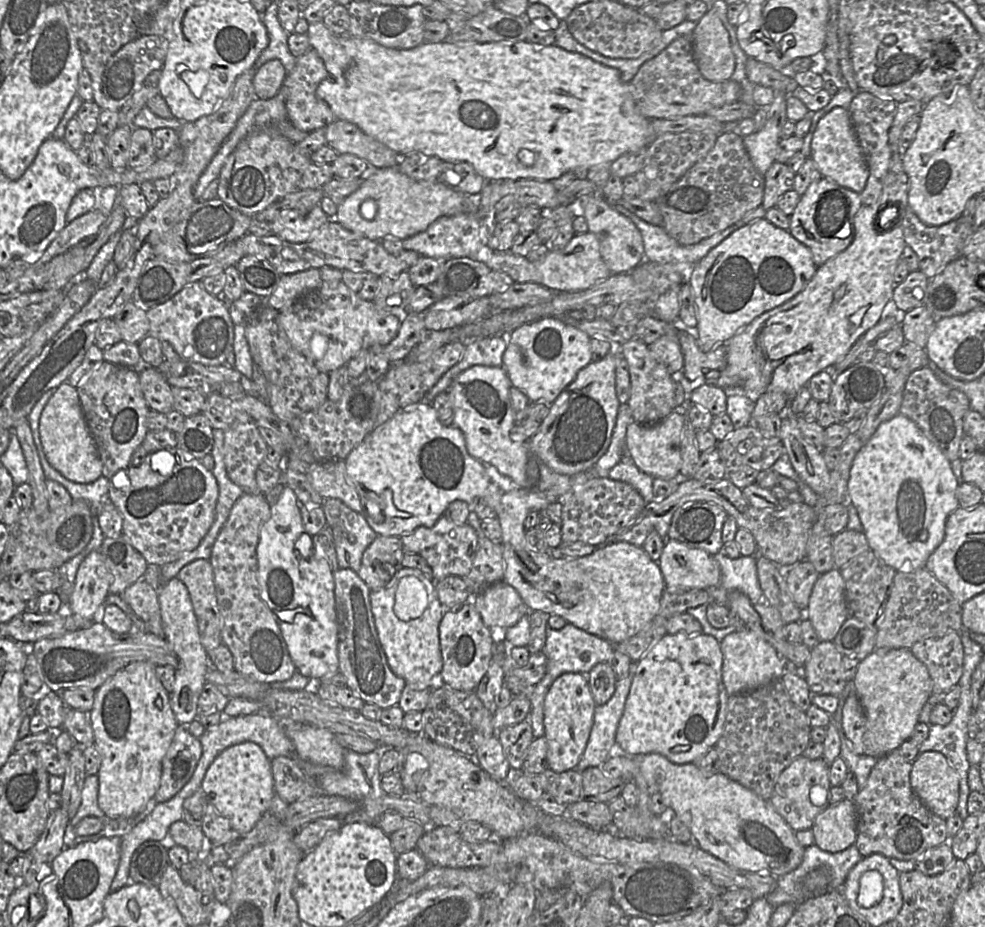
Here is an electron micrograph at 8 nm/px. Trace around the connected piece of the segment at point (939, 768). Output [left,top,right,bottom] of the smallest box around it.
[910,753,959,820]

